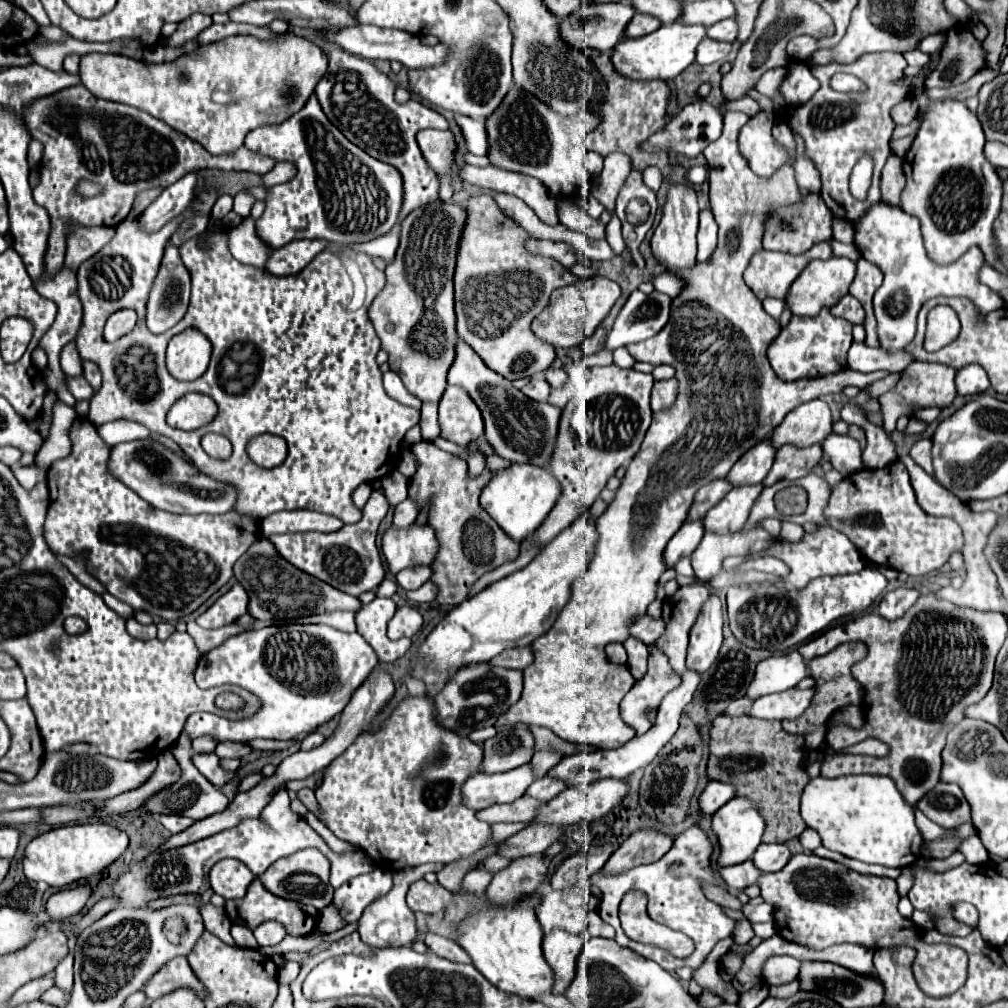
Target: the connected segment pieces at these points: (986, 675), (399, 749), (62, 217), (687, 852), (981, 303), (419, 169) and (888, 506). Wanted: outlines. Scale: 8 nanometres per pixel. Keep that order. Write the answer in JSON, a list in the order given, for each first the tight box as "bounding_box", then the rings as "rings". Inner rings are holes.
[{"bounding_box":[798,593,1006,807],"rings":[[[936,593],[922,595],[912,609],[896,619],[888,621],[878,613],[866,613],[854,621],[844,625],[836,625],[816,639],[798,647],[798,653],[806,657],[806,661],[826,655],[836,649],[840,643],[850,641],[864,641],[868,645],[868,657],[862,659],[852,667],[852,675],[864,687],[864,709],[866,709],[866,731],[868,737],[876,737],[888,745],[886,757],[870,757],[870,755],[836,755],[826,757],[822,763],[824,777],[840,777],[852,773],[870,773],[870,775],[888,775],[904,799],[916,807],[920,797],[934,789],[940,783],[940,769],[942,769],[942,749],[946,745],[946,735],[960,719],[964,719],[964,711],[984,699],[984,695],[992,687],[994,675],[994,661],[1006,637],[1006,619],[1002,613],[990,611],[974,611],[966,607],[956,607],[944,599],[938,599]]]},{"bounding_box":[316,697,492,871],"rings":[[[408,697],[394,709],[380,731],[360,735],[328,765],[322,785],[316,789],[320,817],[338,839],[364,849],[380,869],[400,871],[422,863],[454,863],[468,859],[492,839],[490,825],[480,821],[476,811],[460,801],[460,787],[464,781],[482,773],[482,757],[480,745],[436,725],[432,697]],[[398,861],[402,861],[402,867],[394,867]]]},{"bounding_box":[26,83,276,273],"rings":[[[82,83],[38,99],[26,111],[26,125],[32,139],[44,145],[40,183],[34,187],[34,201],[42,205],[52,219],[46,255],[48,273],[58,271],[64,263],[68,219],[80,225],[116,227],[128,217],[140,191],[156,187],[166,189],[192,169],[218,167],[224,171],[252,171],[264,175],[276,165],[270,157],[260,157],[246,147],[238,149],[234,155],[214,157],[198,141],[174,131],[164,121],[130,105],[98,99]],[[82,179],[98,183],[102,191],[96,197],[82,197],[76,191]]]},{"bounding_box":[592,827,736,973],"rings":[[[690,827],[684,833],[680,833],[674,839],[672,849],[662,859],[658,859],[654,863],[638,865],[634,869],[618,873],[618,875],[606,873],[604,869],[598,871],[596,875],[592,875],[592,885],[596,885],[602,891],[598,913],[600,913],[600,917],[606,923],[610,923],[616,929],[614,941],[618,945],[622,945],[622,947],[628,947],[628,949],[636,951],[638,955],[642,955],[646,959],[656,961],[668,973],[676,973],[676,969],[680,969],[684,965],[692,967],[692,969],[702,967],[702,963],[706,961],[706,957],[712,953],[714,945],[720,939],[730,937],[732,931],[734,931],[734,927],[736,927],[736,921],[730,919],[718,903],[708,901],[704,897],[704,893],[702,893],[702,883],[718,885],[718,879],[716,879],[712,863],[710,863],[712,851],[714,851],[714,847],[712,847],[712,841],[708,839],[708,835],[700,827]],[[630,891],[642,891],[642,893],[646,893],[650,919],[654,919],[656,923],[662,923],[662,925],[666,925],[666,927],[670,927],[674,931],[682,931],[682,933],[686,933],[694,941],[696,951],[688,959],[674,959],[666,951],[662,951],[658,947],[634,943],[632,939],[628,939],[624,935],[624,931],[620,927],[620,921],[618,921],[618,905],[624,899],[624,895],[630,893]]]},{"bounding_box":[854,203,1004,353],"rings":[[[886,203],[874,205],[856,225],[854,241],[860,249],[862,257],[870,263],[878,265],[884,273],[884,283],[874,295],[874,315],[876,315],[876,333],[880,349],[886,353],[902,351],[916,333],[916,315],[924,301],[946,295],[946,297],[968,297],[978,311],[978,317],[984,319],[984,313],[990,313],[1004,305],[1004,301],[986,285],[978,281],[978,269],[984,265],[984,255],[978,247],[970,247],[958,263],[950,263],[948,267],[940,267],[928,259],[922,235],[920,221],[900,207],[892,207]]]},{"bounding_box":[316,47,450,219],"rings":[[[334,47],[334,49],[328,49],[328,51],[332,51],[328,55],[328,71],[322,77],[322,81],[316,85],[316,97],[318,97],[326,117],[344,133],[344,137],[348,141],[352,141],[354,145],[358,145],[360,149],[370,153],[370,157],[374,157],[378,161],[384,161],[388,165],[394,165],[402,173],[402,179],[404,179],[404,209],[402,211],[404,213],[402,213],[400,219],[404,219],[412,209],[436,201],[436,197],[438,197],[438,179],[432,173],[432,169],[428,167],[428,163],[424,161],[420,147],[416,145],[416,133],[420,129],[426,129],[426,127],[450,129],[450,123],[446,121],[446,117],[442,117],[434,109],[426,107],[426,105],[422,105],[422,103],[418,103],[414,99],[410,99],[406,103],[398,103],[394,99],[396,83],[386,73],[376,69],[368,59],[350,55],[340,47]]]},{"bounding_box":[826,459,962,575],"rings":[[[898,459],[882,469],[856,471],[832,487],[826,517],[830,527],[844,533],[866,561],[894,567],[908,575],[926,575],[940,569],[962,547],[962,531],[956,521],[932,517],[920,509],[910,475]]]}]

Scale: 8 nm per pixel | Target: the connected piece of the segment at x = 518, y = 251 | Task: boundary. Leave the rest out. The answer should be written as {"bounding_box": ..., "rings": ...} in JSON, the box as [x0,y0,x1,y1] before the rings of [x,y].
{"bounding_box":[454,195,580,381],"rings":[[[474,195],[468,199],[466,207],[472,211],[468,211],[468,223],[460,239],[458,263],[454,273],[458,337],[466,341],[492,371],[500,373],[510,381],[546,371],[556,359],[556,349],[552,345],[546,345],[544,341],[540,341],[540,337],[532,333],[532,321],[542,313],[544,305],[548,305],[554,289],[572,285],[580,279],[558,261],[544,255],[532,255],[526,249],[526,241],[534,237],[526,229],[522,229],[522,225],[510,219],[490,195]]]}

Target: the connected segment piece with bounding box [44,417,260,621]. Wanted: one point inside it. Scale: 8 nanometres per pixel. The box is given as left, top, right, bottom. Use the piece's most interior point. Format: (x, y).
(159, 562)

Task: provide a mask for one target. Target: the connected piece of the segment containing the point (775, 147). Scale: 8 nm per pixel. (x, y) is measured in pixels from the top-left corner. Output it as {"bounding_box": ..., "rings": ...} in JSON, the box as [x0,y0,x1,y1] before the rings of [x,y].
{"bounding_box":[740,113,790,177],"rings":[[[760,113],[752,117],[740,131],[740,153],[746,157],[750,169],[758,177],[772,177],[782,165],[790,161],[790,153],[772,137],[774,115]]]}

